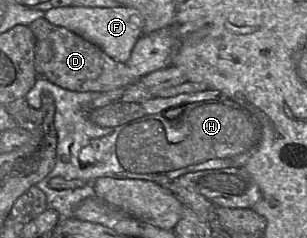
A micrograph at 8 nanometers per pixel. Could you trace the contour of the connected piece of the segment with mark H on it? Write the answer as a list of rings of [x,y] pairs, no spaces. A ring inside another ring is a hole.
[[[38,76],[34,86],[25,97],[29,106],[40,109],[41,95],[46,91],[50,92],[55,100],[54,123],[58,135],[57,156],[53,170],[36,185],[45,193],[48,209],[56,210],[60,219],[74,218],[74,210],[79,203],[85,199],[96,197],[92,183],[101,177],[145,179],[155,182],[157,178],[167,177],[173,180],[186,173],[207,169],[240,168],[253,156],[261,141],[261,128],[255,117],[246,107],[229,97],[186,102],[169,108],[162,113],[147,114],[119,126],[100,127],[88,118],[91,112],[91,103],[100,94],[99,92],[71,91]],[[87,146],[94,150],[95,163],[82,163],[80,160],[80,153]],[[58,176],[67,181],[82,179],[87,184],[84,187],[75,189],[52,189],[50,181]]]

